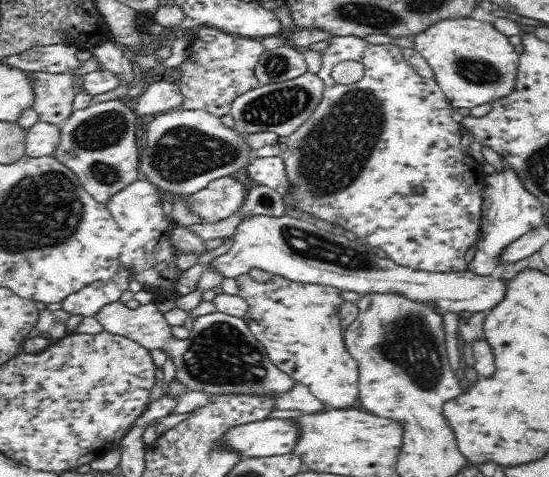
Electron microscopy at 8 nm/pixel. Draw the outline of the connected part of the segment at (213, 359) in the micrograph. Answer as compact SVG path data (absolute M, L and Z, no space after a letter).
M110 302L103 305L95 319L107 333L121 335L138 342L148 351L162 350L175 365L174 382L184 384L187 391L203 391L212 394L252 394L276 396L292 389L294 380L273 364L266 348L257 341L244 319L215 312L198 316L192 323L193 331L188 338L173 335L165 315L154 302L128 308L126 304Z

